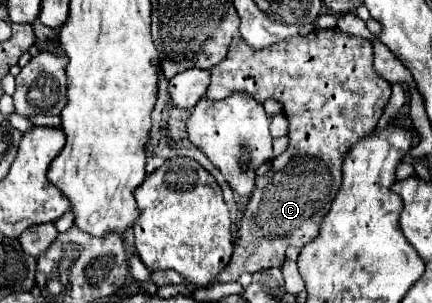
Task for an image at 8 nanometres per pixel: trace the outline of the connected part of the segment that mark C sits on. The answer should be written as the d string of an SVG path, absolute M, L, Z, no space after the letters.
M314 29L306 37L288 37L258 51L246 45L242 37L234 37L226 59L214 65L210 73L212 81L206 97L226 99L230 97L230 93L246 93L260 104L266 101L266 97L273 97L282 105L282 113L290 121L290 145L282 155L274 159L272 169L258 177L256 189L250 197L250 203L242 217L242 225L234 239L234 255L228 267L214 281L228 283L236 281L244 271L256 273L268 267L280 267L284 261L284 251L290 245L304 247L318 235L322 217L328 213L330 203L342 183L342 159L346 151L358 141L358 137L368 135L370 129L376 127L390 99L390 83L382 81L382 77L374 73L372 43L362 37L338 33L338 29Z

